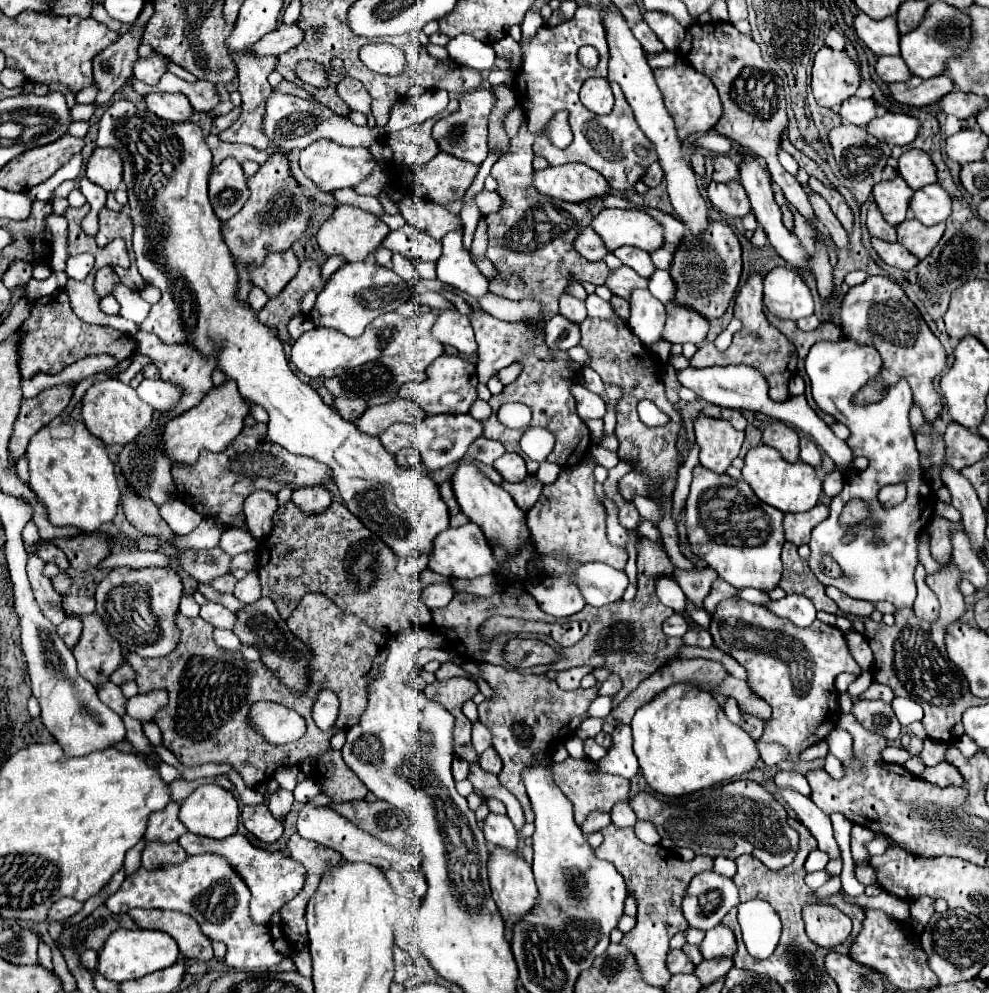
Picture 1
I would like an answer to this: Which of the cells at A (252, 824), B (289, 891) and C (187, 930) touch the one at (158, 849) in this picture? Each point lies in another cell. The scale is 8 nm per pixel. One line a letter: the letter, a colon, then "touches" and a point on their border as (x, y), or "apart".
A: apart
B: touches (182, 847)
C: apart

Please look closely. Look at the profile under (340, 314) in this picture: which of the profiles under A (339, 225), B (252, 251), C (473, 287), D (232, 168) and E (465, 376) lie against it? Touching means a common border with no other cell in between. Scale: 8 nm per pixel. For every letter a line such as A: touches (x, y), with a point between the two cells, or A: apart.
A: touches (355, 261)
B: apart
C: apart
D: apart
E: apart

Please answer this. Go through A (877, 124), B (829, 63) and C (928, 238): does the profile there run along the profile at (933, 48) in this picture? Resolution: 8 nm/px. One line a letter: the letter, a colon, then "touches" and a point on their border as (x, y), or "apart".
A: apart
B: apart
C: apart

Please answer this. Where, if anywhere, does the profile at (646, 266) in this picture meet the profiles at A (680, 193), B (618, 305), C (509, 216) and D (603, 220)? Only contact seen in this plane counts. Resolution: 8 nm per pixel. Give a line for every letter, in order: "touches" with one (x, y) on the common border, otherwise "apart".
A: apart
B: apart
C: touches (652, 261)
D: touches (632, 246)

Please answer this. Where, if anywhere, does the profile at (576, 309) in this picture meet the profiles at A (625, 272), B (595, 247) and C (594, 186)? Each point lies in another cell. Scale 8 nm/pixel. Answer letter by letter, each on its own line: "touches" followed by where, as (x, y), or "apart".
A: apart
B: apart
C: apart

